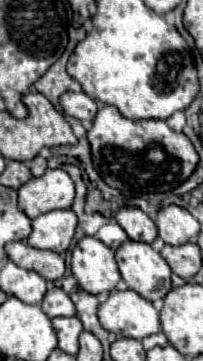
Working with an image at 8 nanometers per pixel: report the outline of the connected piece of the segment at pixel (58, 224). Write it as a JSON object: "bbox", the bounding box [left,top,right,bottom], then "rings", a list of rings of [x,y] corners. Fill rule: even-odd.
{"bbox":[28,210,76,252],"rings":[[[54,210],[46,212],[32,220],[32,234],[28,244],[40,250],[66,252],[76,230],[76,216],[72,210]]]}

